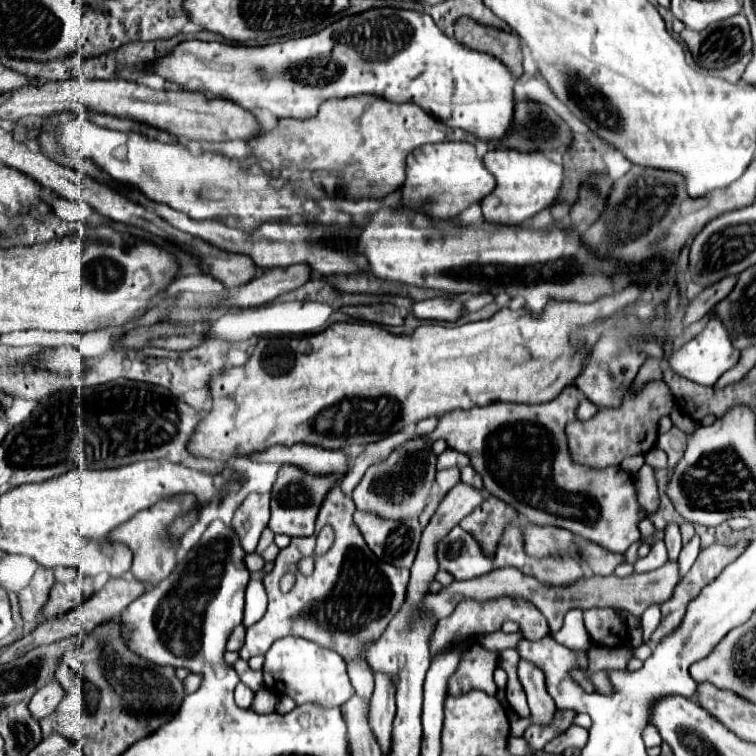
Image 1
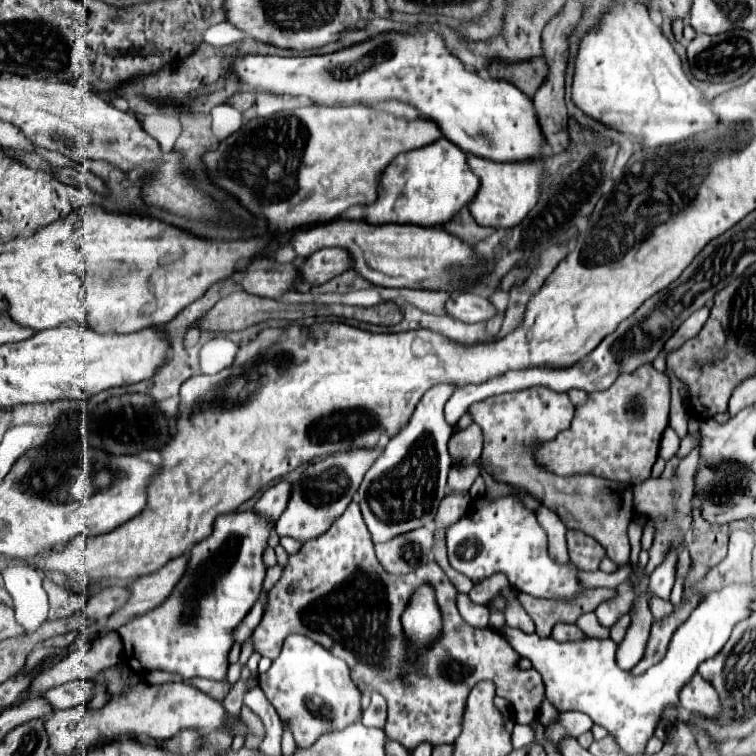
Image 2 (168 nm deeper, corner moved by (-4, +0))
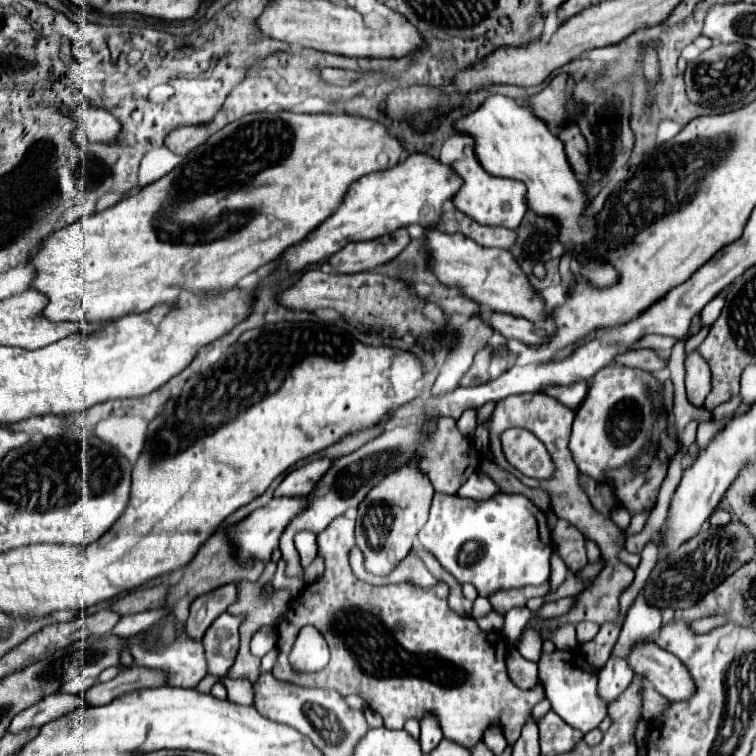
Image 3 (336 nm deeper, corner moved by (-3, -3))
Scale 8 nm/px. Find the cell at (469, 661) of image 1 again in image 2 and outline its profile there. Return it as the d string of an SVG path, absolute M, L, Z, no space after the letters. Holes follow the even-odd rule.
M351 502L349 506L347 506L347 510L331 524L331 528L325 532L325 534L321 534L319 538L313 538L313 540L309 540L309 542L305 542L303 546L301 546L301 550L297 552L297 554L293 554L293 556L289 556L289 560L287 560L287 564L285 564L285 568L283 568L283 574L281 574L281 578L279 578L279 582L269 590L269 594L267 594L267 610L265 610L265 616L263 616L263 620L261 620L261 624L255 628L255 632L253 632L253 636L251 636L251 640L253 640L253 650L255 652L259 652L261 656L265 656L265 658L271 658L271 660L275 660L277 656L279 656L279 650L281 650L281 646L283 646L283 640L285 640L285 636L287 634L303 634L303 636L307 636L307 638L311 638L311 640L315 640L315 642L319 642L323 648L327 648L331 654L335 654L337 658L343 658L345 662L347 662L347 666L349 666L349 670L351 670L351 678L353 678L353 682L357 684L357 688L361 690L361 692L371 692L371 690L375 690L375 692L379 692L385 700L387 700L387 724L385 724L385 732L387 732L387 736L391 738L391 740L397 740L397 742L403 742L403 746L407 748L407 750L415 750L421 742L429 742L429 744L433 744L433 746L439 746L439 744L453 744L455 742L455 738L459 736L459 728L461 728L461 714L463 714L463 708L465 708L465 702L467 702L467 696L469 696L469 692L471 692L471 688L477 684L477 682L481 682L481 680L491 680L493 684L495 684L495 688L497 688L497 696L503 696L505 700L509 700L511 702L511 706L513 706L513 710L515 710L515 722L517 724L529 724L533 718L535 718L535 712L537 712L537 708L539 708L539 704L541 704L541 700L543 700L543 696L545 696L545 690L543 690L543 682L541 682L541 676L531 668L531 670L519 670L517 668L517 660L519 660L519 654L507 644L507 640L503 640L503 636L499 634L499 632L495 632L495 630L491 630L491 628L473 628L473 626L467 626L465 624L465 620L459 616L459 612L457 612L457 606L455 606L455 586L449 582L449 578L443 574L443 570L437 566L437 562L429 562L427 566L423 566L423 568L417 568L415 572L409 572L409 574L389 574L389 572L385 572L383 568L381 568L381 564L379 564L379 560L375 558L375 550L373 550L373 542L371 542L371 534L369 534L369 530L367 530L367 526L365 526L365 522L363 522L363 516L361 516L361 510L359 510L359 504L357 502ZM429 580L429 584L435 588L435 594L437 594L437 604L439 604L439 608L443 610L443 624L445 624L445 630L443 630L443 640L439 640L439 644L435 644L435 646L431 646L431 650L425 650L419 658L417 658L417 662L415 662L415 670L413 670L413 666L411 666L411 662L407 662L407 652L405 652L405 646L403 646L403 632L401 632L401 622L399 622L399 614L405 610L405 606L407 606L407 602L409 602L409 598L411 598L411 594L413 594L413 590L419 586L419 584L423 584L423 582L427 582ZM287 586L291 586L293 588L293 592L287 592ZM407 670L407 674L403 674ZM411 670L413 670L413 674L411 674Z

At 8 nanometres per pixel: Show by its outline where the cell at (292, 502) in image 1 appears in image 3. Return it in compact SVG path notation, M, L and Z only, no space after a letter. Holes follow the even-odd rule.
M438 417L434 431L422 431L418 423L392 427L392 429L386 429L376 439L372 439L370 443L356 449L354 453L336 459L330 471L320 479L320 483L308 495L306 511L290 523L290 527L280 539L282 559L286 561L286 577L298 577L300 581L304 581L304 569L300 565L300 557L294 547L294 535L298 531L302 529L308 529L314 533L324 531L330 525L330 521L340 517L346 509L358 507L360 501L370 493L370 487L376 487L384 477L412 463L416 463L418 471L430 479L434 491L454 495L480 465L480 455L476 455L476 447L472 439L468 439L458 431L454 419Z

